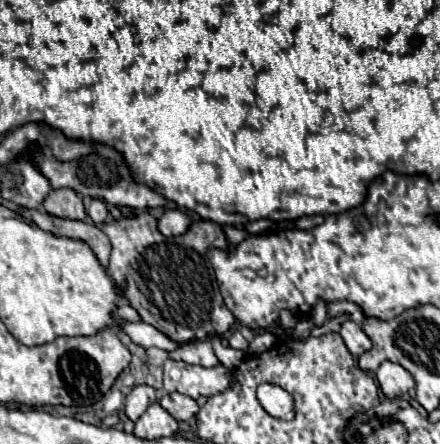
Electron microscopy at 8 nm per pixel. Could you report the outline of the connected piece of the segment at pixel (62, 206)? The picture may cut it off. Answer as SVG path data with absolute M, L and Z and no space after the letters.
M60 188L60 190L52 190L46 200L44 200L44 210L52 216L58 218L72 218L72 220L86 220L86 212L84 212L84 204L82 198L70 190L70 188Z

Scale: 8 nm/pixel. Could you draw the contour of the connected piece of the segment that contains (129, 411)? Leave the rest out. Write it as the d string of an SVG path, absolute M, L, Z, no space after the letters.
M146 384L134 386L130 390L130 394L126 396L126 410L124 412L126 412L126 416L132 422L136 422L146 412L146 408L150 404L156 404L156 402L158 402L158 398L156 398L156 390L154 388L150 388Z

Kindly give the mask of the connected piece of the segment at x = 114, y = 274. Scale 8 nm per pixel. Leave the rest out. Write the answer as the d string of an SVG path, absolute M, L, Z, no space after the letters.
M144 212L134 218L110 220L102 224L102 232L112 244L106 272L130 306L140 314L142 322L158 328L178 344L208 340L210 334L224 336L236 322L232 312L224 306L214 268L206 260L208 248L228 248L220 224L194 220L182 236L166 238L156 230L156 218Z

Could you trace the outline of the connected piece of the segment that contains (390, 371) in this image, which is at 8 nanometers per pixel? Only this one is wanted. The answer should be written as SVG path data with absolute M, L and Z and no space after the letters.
M384 362L378 368L376 382L386 398L404 398L410 392L410 388L414 388L410 374L394 362Z

